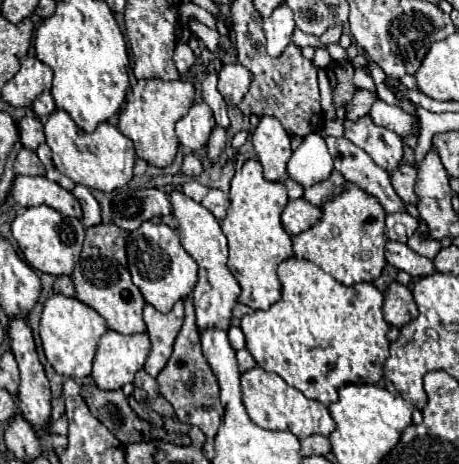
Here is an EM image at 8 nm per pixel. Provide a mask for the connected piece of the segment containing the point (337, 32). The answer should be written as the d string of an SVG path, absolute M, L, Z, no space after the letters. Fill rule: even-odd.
M340 25L340 27L330 27L330 29L328 29L322 37L318 37L318 39L320 39L320 43L326 47L326 45L332 45L332 43L338 43L340 35L342 35L342 25Z

